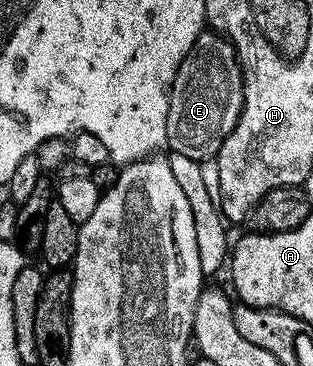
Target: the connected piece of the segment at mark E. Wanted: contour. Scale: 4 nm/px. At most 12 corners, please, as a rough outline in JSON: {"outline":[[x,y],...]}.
{"outline":[[203,30],[169,89],[167,144],[216,157],[243,110],[228,36]]}

